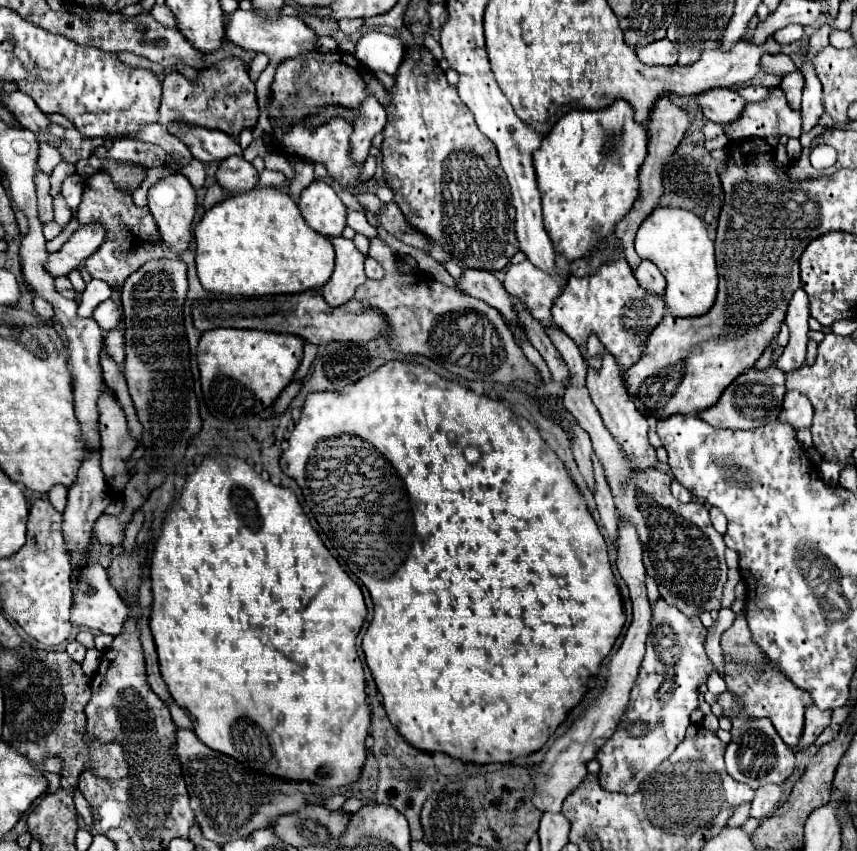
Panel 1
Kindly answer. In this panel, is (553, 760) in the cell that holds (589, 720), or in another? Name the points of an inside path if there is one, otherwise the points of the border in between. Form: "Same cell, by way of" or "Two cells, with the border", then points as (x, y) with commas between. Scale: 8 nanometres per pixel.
Same cell, by way of (554, 752)

